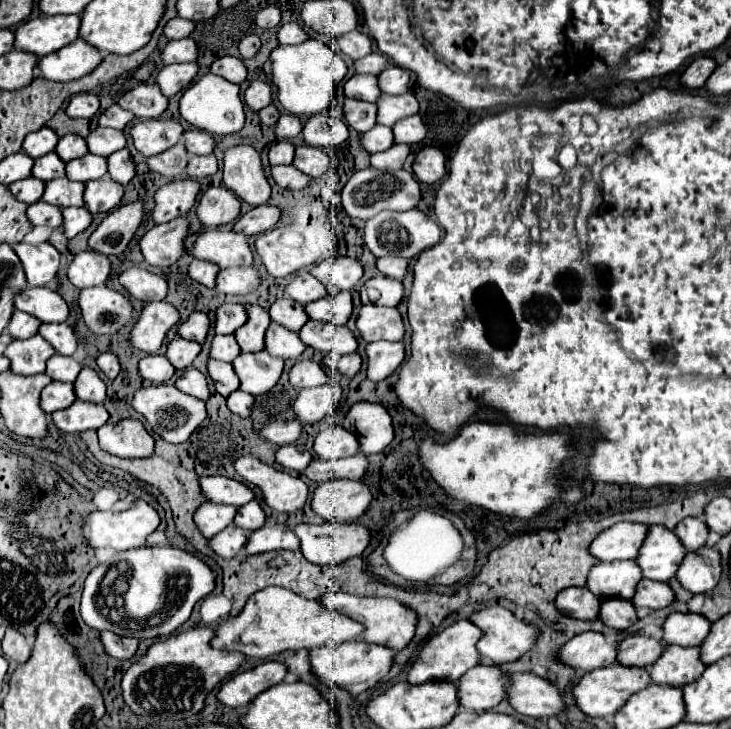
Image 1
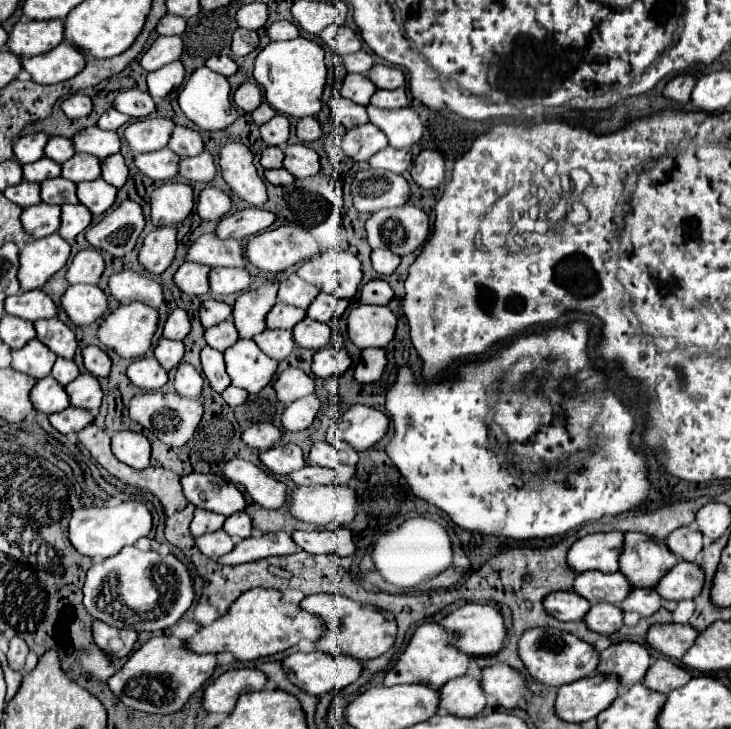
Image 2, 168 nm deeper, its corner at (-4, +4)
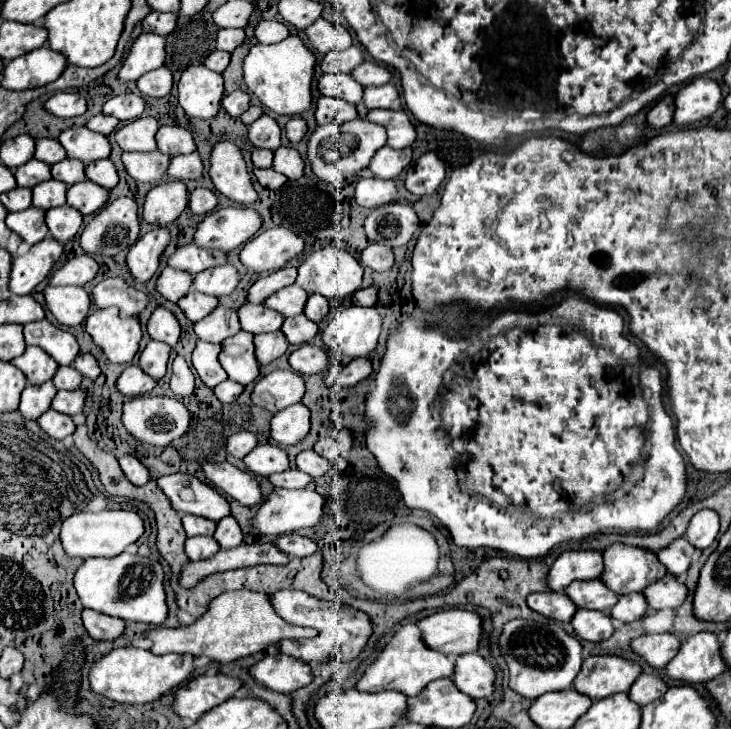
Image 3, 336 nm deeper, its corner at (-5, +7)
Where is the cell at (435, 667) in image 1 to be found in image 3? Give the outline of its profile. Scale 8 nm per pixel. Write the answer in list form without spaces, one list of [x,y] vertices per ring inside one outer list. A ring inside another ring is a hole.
[[[408,623],[398,629],[398,633],[392,637],[392,641],[386,645],[386,649],[378,655],[378,659],[366,669],[364,677],[358,681],[358,689],[368,691],[368,693],[396,689],[410,697],[416,697],[430,681],[442,679],[442,677],[452,677],[454,667],[456,667],[454,655],[444,655],[444,653],[432,651],[422,641],[422,633],[420,633],[418,625]]]

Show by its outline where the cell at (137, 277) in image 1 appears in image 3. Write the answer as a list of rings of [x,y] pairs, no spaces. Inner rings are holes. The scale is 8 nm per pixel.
[[[110,277],[100,281],[92,289],[92,297],[100,309],[118,307],[120,315],[138,315],[146,309],[150,301],[148,293],[128,285],[122,277]]]

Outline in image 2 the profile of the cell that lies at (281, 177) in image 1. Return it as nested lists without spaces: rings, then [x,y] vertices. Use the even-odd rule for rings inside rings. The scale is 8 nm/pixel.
[[[279,168],[279,170],[265,170],[265,178],[275,184],[275,186],[289,186],[295,182],[295,178],[285,170],[285,168]]]

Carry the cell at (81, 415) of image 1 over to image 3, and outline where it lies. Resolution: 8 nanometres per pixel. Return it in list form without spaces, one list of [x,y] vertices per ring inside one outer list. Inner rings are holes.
[[[54,409],[46,411],[40,419],[38,419],[38,425],[54,439],[64,439],[68,435],[72,435],[76,431],[76,425],[74,425],[74,419],[66,413],[58,413]]]

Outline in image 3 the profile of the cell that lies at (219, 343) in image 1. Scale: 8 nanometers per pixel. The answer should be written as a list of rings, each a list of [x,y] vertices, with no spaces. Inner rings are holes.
[[[216,307],[216,311],[212,311],[208,317],[204,317],[202,321],[198,321],[194,325],[196,335],[202,341],[210,341],[210,343],[222,343],[224,339],[236,335],[240,331],[240,319],[238,319],[238,311],[228,309],[228,307]]]

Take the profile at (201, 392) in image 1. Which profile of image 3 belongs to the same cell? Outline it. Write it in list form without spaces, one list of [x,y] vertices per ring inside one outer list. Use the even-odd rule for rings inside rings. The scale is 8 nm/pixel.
[[[176,357],[172,361],[172,379],[170,389],[176,397],[188,397],[194,389],[194,375],[184,357]]]

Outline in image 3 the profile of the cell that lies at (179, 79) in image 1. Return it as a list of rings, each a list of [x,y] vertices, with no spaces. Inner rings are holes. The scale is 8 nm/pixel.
[[[162,65],[160,69],[142,75],[136,85],[144,97],[164,97],[170,93],[174,85],[174,75],[166,65]]]

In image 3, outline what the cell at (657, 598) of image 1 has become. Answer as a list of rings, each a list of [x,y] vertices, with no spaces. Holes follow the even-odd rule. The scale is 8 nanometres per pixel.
[[[622,595],[618,599],[618,603],[610,609],[610,615],[614,619],[620,619],[624,623],[632,623],[642,619],[642,615],[646,615],[648,611],[648,603],[644,599],[644,595]]]

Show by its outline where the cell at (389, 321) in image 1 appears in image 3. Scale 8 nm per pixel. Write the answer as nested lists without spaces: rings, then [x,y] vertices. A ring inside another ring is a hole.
[[[350,305],[332,319],[326,331],[334,335],[338,343],[338,349],[330,349],[338,357],[366,357],[378,345],[378,337],[382,333],[382,315],[376,307]]]

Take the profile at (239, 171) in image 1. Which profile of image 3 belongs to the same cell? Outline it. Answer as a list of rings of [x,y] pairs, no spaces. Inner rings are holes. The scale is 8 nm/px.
[[[220,141],[214,145],[210,155],[210,177],[214,187],[230,201],[252,205],[258,199],[246,161],[240,149],[230,141]]]

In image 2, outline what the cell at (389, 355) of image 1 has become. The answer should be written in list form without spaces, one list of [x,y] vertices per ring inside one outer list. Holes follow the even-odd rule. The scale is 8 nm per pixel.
[[[365,348],[353,370],[353,376],[361,384],[371,384],[383,376],[385,366],[387,366],[387,354],[383,348]]]

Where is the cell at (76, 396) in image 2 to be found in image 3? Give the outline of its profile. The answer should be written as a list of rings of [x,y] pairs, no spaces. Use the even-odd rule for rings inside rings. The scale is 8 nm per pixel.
[[[74,389],[74,391],[58,391],[52,401],[52,407],[60,413],[76,415],[84,411],[84,403],[86,403],[86,391]]]

